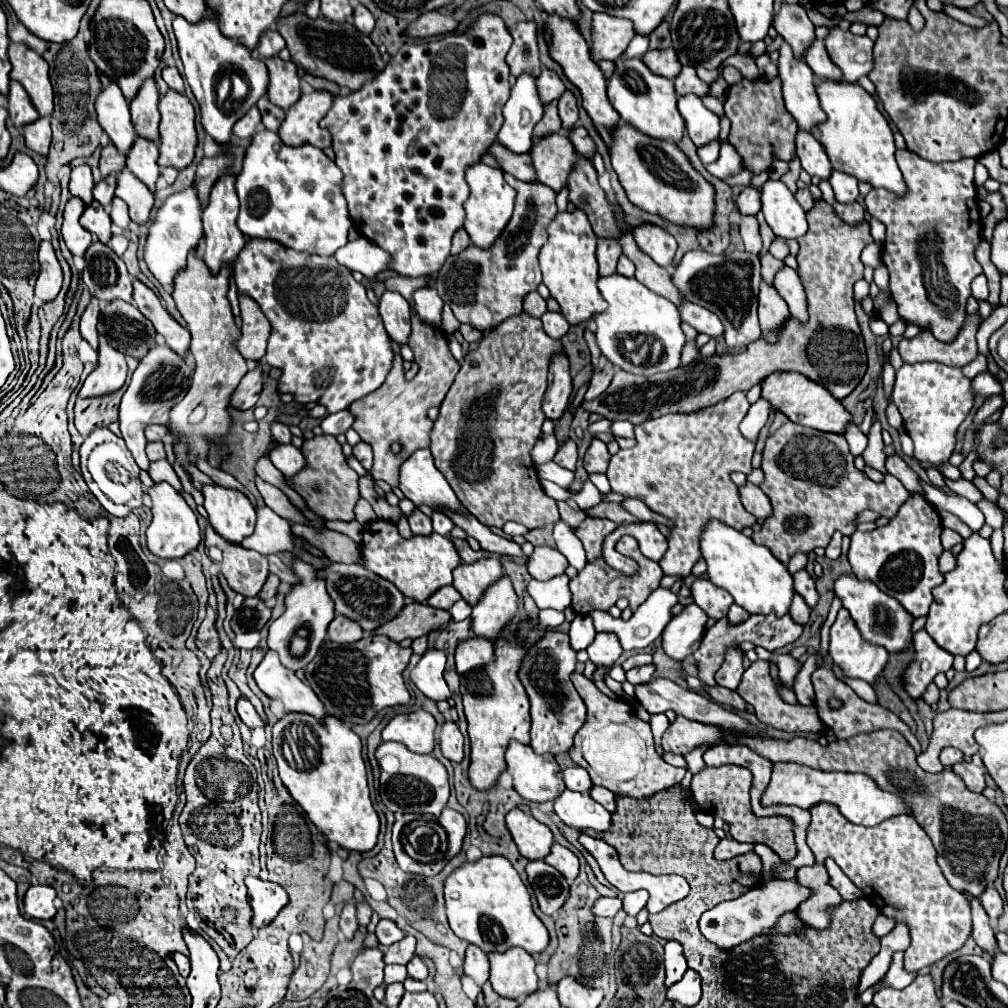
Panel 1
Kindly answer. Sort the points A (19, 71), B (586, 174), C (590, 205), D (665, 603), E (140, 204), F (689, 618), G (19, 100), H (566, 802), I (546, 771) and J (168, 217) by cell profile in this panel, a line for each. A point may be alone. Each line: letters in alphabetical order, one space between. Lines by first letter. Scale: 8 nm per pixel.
A
B C
D
E
F
G
H
I
J

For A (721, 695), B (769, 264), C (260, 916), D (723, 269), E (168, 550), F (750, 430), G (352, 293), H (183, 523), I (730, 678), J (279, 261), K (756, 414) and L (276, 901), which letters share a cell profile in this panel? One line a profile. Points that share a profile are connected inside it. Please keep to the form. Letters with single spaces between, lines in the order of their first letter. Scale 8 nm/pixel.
A
B
C L
D
E H
F K
G J
I

